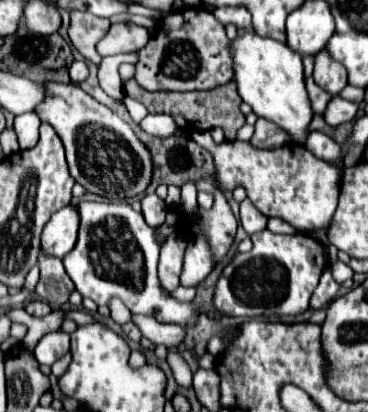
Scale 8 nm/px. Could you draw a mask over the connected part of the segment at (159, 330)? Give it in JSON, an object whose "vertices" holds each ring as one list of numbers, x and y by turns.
{"vertices":[[134,315,132,319,138,329,142,331,142,337,146,337,152,345,166,345,168,349,180,345,184,341,186,331,178,325,166,325,160,321,154,321,154,317,144,317,144,315]]}

